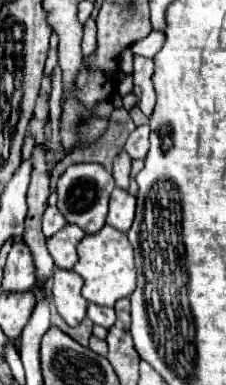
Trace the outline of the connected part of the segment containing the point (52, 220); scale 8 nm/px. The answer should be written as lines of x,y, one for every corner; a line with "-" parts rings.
47,206
45,214
43,214
43,234
47,238
51,238
53,234
57,234
63,226
65,226
65,218
63,214
57,210
57,206

